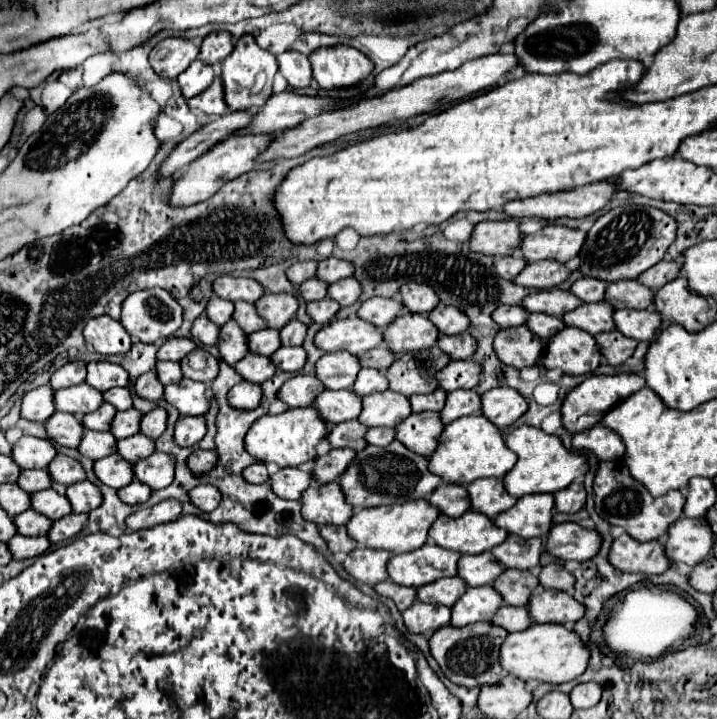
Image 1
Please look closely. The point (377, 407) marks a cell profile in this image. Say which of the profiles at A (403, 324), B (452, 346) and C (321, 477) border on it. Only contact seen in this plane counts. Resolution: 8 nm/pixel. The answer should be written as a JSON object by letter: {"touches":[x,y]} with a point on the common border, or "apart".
{"A":"apart","B":"apart","C":"apart"}

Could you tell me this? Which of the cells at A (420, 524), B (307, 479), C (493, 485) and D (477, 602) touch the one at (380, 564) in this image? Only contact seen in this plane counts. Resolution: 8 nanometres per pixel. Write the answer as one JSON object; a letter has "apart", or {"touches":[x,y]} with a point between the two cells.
{"A":{"touches":[375,548]},"B":"apart","C":"apart","D":"apart"}

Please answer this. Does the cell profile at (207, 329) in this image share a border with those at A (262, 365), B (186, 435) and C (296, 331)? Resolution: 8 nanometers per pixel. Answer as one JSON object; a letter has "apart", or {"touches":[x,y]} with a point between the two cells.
{"A":"apart","B":"apart","C":"apart"}

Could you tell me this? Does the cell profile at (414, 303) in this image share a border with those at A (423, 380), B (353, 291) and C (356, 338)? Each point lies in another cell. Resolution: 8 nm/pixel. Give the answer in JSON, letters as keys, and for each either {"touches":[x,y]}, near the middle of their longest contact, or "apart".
{"A":"apart","B":"apart","C":"apart"}

